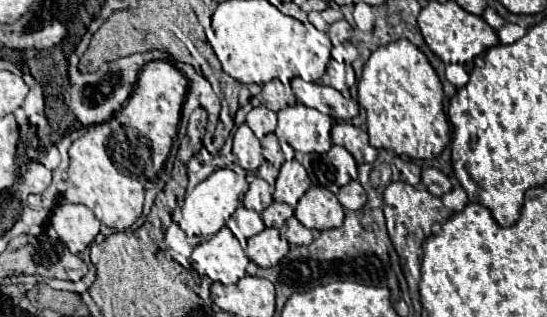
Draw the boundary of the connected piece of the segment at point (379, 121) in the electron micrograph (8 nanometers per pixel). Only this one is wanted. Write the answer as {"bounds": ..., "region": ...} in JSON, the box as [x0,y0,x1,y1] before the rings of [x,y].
{"bounds":[359,40,451,158],"region":[[[409,40],[379,46],[363,66],[359,80],[359,106],[367,112],[369,142],[375,148],[407,154],[409,158],[437,158],[451,140],[443,112],[443,86],[427,56]]]}

